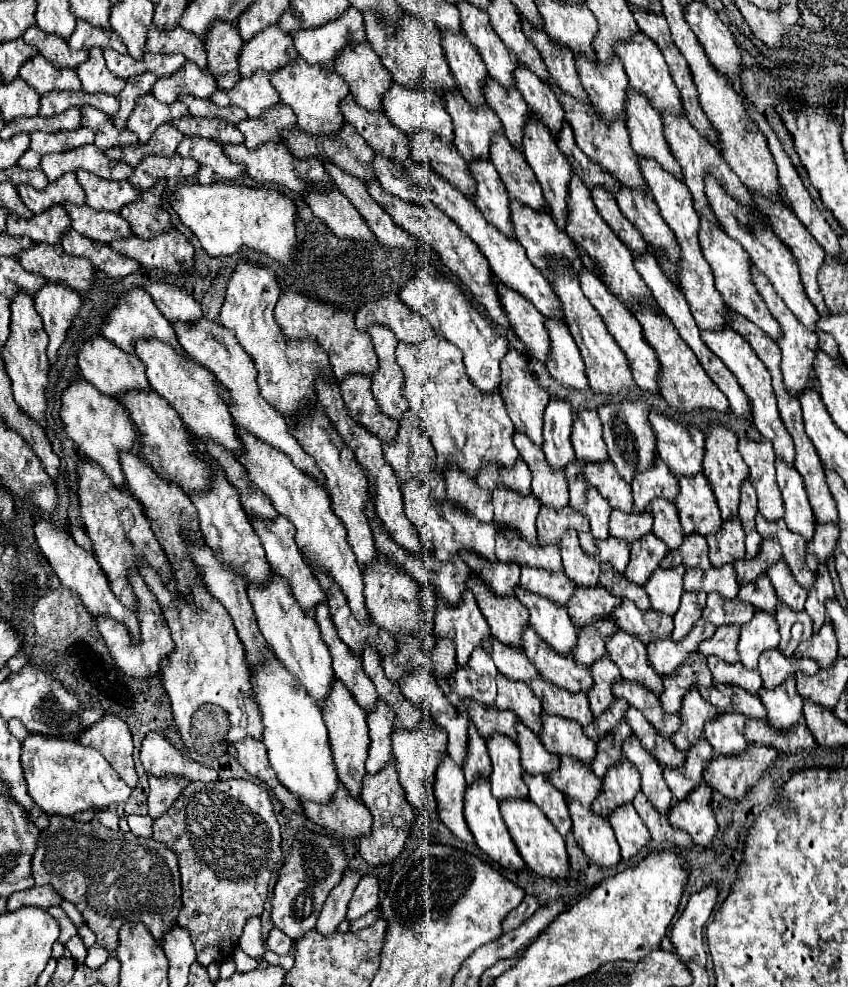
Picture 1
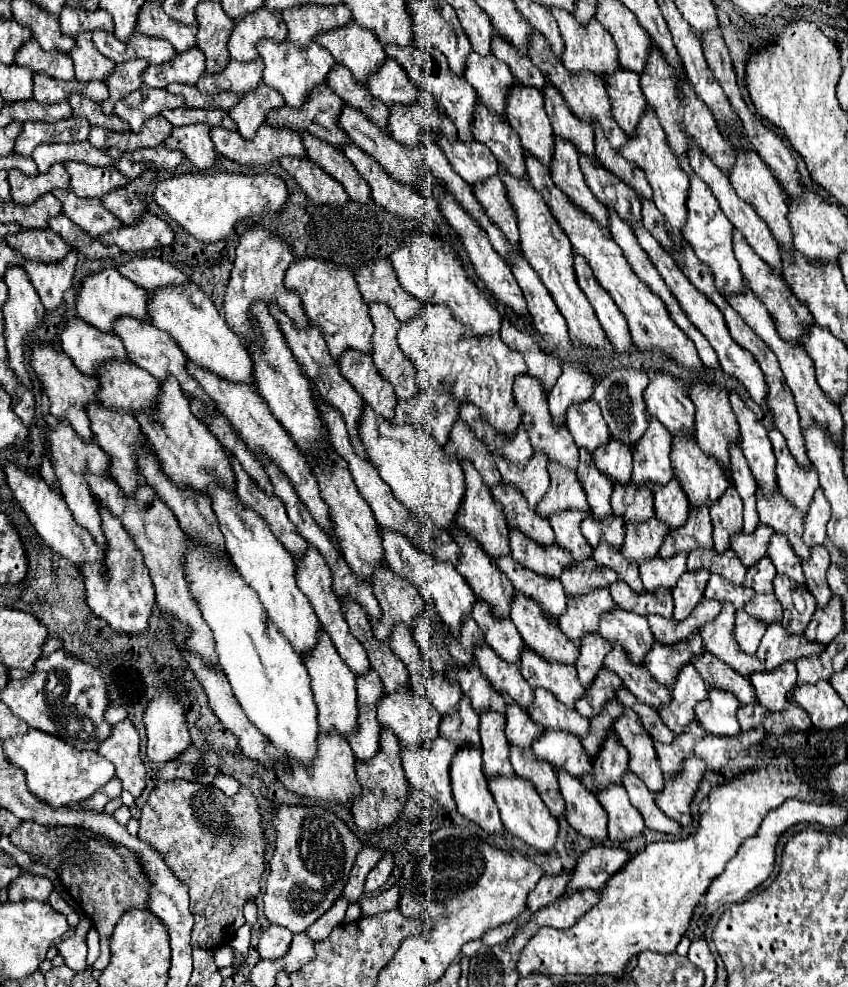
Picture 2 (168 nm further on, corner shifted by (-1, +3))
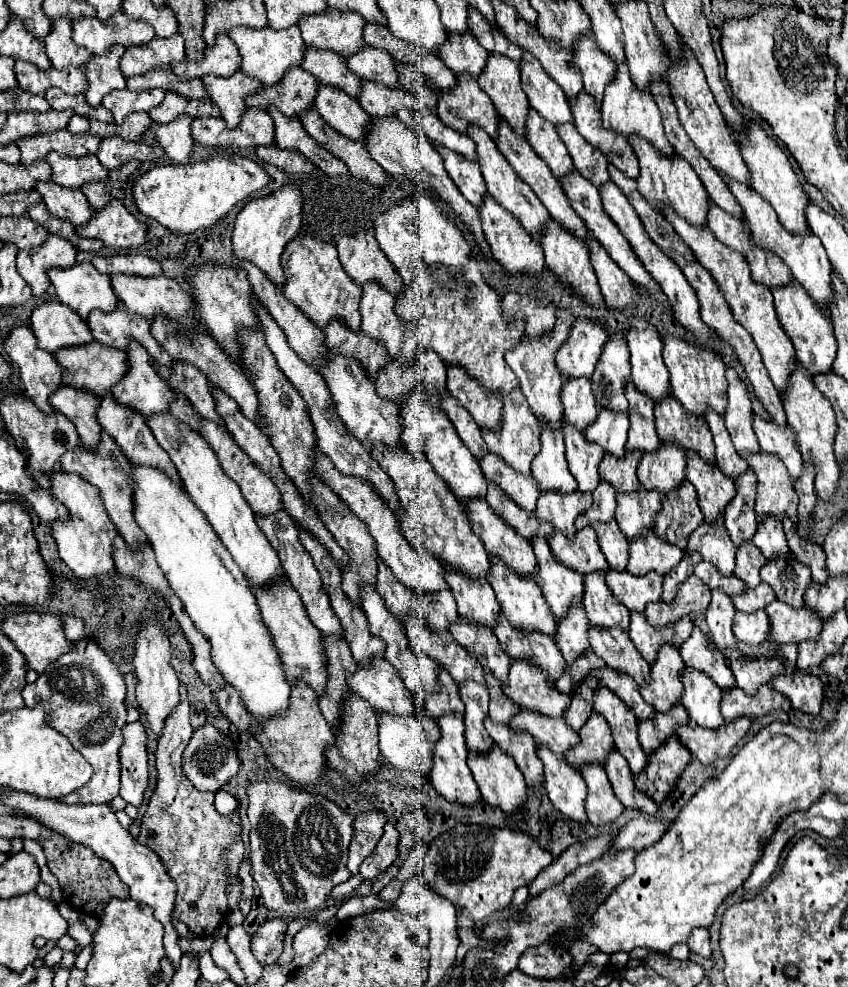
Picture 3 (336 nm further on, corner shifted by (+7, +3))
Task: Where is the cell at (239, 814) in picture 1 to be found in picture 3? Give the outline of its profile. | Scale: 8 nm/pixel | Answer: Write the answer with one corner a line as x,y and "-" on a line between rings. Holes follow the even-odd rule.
180,683
180,705
176,713
164,725
164,733
158,739
156,769
158,785
148,803
146,815
140,823
138,841
150,847
166,865
168,875
176,883
176,901
172,917
182,921
194,935
212,937
214,931
226,921
228,895
226,875
236,875
240,861
244,859
244,845
240,839
240,817
238,811
230,817
222,817
214,807
212,793
196,791
194,785
184,777
182,751
192,737
190,725
190,703
184,683

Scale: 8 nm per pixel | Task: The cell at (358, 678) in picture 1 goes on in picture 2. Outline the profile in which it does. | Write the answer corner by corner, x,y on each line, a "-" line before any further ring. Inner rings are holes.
308,547
308,551
304,553
304,557
296,561
296,567
298,567
298,569
296,569
296,583
298,583
300,591
308,597
310,605
314,607
314,611
316,611
316,615
318,615
318,619
320,619
324,631
330,635
330,639
332,639
332,643
334,643
338,655
342,657
342,661
350,667
350,671
352,671
356,677
366,675
366,673
370,671
370,663
368,663
368,659
366,659
366,653
364,653
360,641
356,641
356,637
352,637
352,633
350,633
350,629
348,629
348,623
346,623
346,619
344,619
342,607
340,607
336,595
332,593
332,577
330,577
330,569
328,569
326,561
320,557
318,549

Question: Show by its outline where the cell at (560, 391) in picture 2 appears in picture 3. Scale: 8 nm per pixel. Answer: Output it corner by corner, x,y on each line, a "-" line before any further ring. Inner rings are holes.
580,317
570,331
568,341
558,351
556,365
562,371
562,379
570,377
592,377
594,365
608,341
608,331
604,323

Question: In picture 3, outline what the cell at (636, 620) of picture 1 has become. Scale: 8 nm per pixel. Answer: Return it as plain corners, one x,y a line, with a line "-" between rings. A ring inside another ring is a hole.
606,573
606,583
614,597
620,599
630,611
642,611
646,603
658,601
662,595
662,577
658,573
648,573
648,577
632,577
632,573

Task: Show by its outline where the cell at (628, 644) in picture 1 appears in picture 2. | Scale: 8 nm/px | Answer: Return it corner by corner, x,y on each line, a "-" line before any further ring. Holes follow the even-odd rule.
620,607
600,617
600,635
612,645
618,643
636,665
644,665
644,657
654,645
646,617
624,611

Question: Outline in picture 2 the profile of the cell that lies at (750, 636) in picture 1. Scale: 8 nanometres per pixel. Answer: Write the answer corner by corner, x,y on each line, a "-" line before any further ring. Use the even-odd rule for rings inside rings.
754,595
744,611
764,621
766,625
770,625
772,621
782,621
782,607
774,595

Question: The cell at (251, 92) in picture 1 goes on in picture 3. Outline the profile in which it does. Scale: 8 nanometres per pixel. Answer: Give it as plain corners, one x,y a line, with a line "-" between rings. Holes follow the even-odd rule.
218,33
216,43
204,49
204,57
200,61
186,59
182,63
172,64
171,69
184,81
204,75
228,77
230,73
236,73
240,69
240,55
236,45
232,45
232,39
226,33

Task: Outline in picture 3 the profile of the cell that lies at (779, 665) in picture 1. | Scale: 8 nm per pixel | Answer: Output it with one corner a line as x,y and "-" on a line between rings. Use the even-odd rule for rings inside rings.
778,599
766,607
766,613
770,617
770,645
774,647
816,639
822,629
822,621
812,613
812,609
792,609

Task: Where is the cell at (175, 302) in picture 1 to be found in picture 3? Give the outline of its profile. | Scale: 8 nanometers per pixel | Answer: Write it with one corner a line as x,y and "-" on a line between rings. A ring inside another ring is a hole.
110,255
110,257
92,257
90,261
100,273
112,275
112,273
128,273
128,275
160,275
162,267
156,259
144,257
144,255

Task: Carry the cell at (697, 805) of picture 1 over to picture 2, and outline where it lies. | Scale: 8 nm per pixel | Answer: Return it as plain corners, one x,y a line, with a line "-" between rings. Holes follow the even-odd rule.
690,757
682,771
676,777
670,777
664,785
664,791
656,795
656,805
674,821
680,825
690,825
692,823
692,813
690,813
690,803
692,797
696,795
700,781
704,777
706,765
698,757

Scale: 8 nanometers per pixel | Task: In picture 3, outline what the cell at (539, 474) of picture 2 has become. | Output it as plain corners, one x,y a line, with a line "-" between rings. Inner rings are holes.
514,389
512,393
502,393
502,417
504,425
500,429
482,429
482,437
488,445
488,449
496,455
500,455
506,463
510,463
518,473
528,475
530,473
530,463
540,451
540,427
536,423
536,417
528,413
528,401
524,401
524,395
520,389

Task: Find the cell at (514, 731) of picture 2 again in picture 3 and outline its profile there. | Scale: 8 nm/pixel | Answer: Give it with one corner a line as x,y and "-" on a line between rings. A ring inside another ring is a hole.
478,657
478,661
480,661
482,667
484,667
486,685
488,685
488,689
490,689
490,711
488,711
488,713
490,713
490,719
492,719
494,723
504,723
504,725
506,725
506,723
510,723
512,715
518,713
520,707
518,707
514,701
508,701
508,697
502,693
500,681
496,681
496,677
492,677
492,673
490,673
484,657

